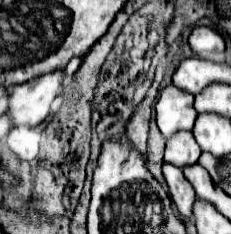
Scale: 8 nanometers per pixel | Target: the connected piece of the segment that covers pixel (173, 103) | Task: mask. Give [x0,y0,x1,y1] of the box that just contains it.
[155,85,197,139]

